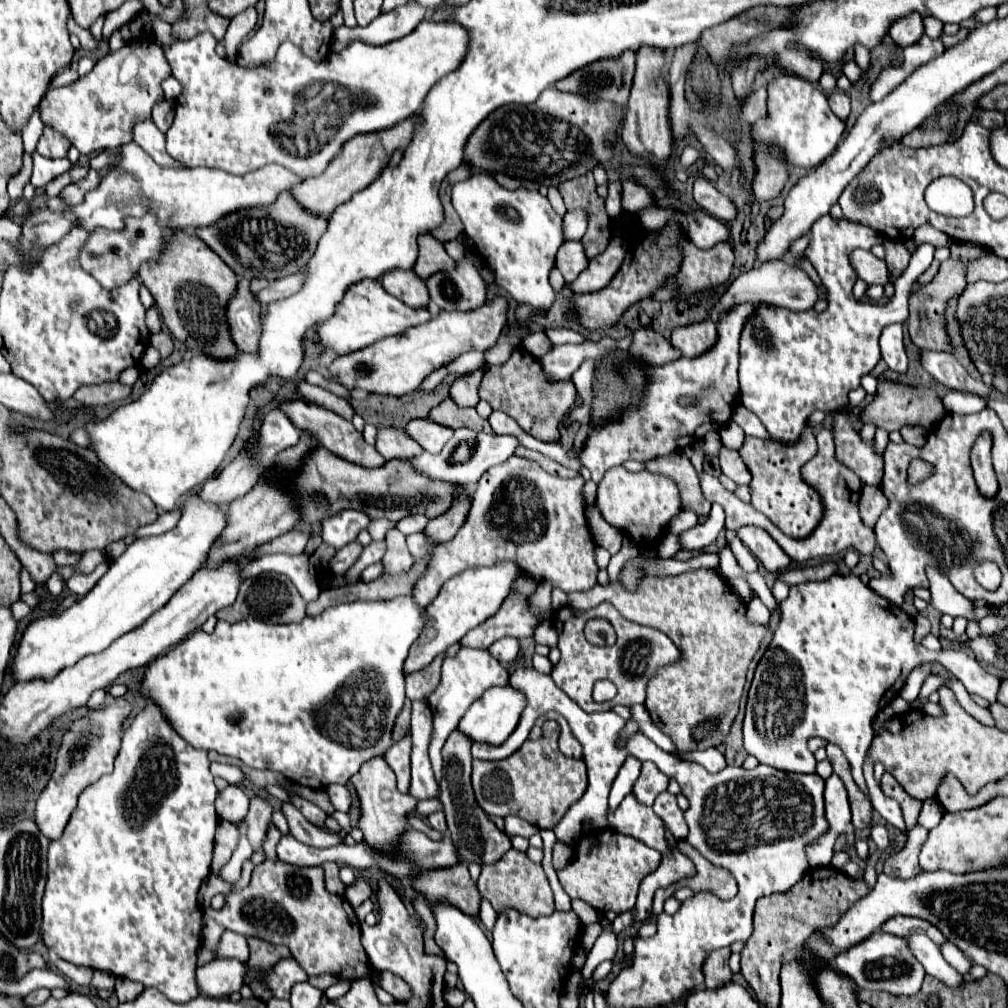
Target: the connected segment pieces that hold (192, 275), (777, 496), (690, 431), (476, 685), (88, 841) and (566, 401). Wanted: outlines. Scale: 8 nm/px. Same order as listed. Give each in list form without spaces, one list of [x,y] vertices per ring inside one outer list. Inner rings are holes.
[[[194,233],[168,235],[162,257],[144,263],[138,277],[150,289],[170,333],[194,353],[228,359],[238,351],[226,323],[226,305],[236,289],[236,275],[200,237]]]
[[[804,429],[800,435],[800,441],[794,447],[780,445],[774,441],[762,441],[756,437],[746,437],[742,449],[738,451],[740,457],[744,459],[746,467],[752,473],[750,481],[750,495],[752,495],[752,505],[758,509],[762,515],[766,515],[782,533],[794,539],[804,539],[814,531],[814,525],[822,521],[822,499],[802,481],[800,469],[814,453],[818,451],[816,439],[812,429]]]
[[[736,305],[726,317],[718,321],[718,343],[704,355],[688,359],[680,357],[660,367],[648,369],[648,383],[642,393],[640,409],[628,407],[616,423],[598,427],[586,441],[582,451],[582,463],[590,469],[596,483],[602,481],[604,473],[628,459],[646,463],[656,457],[664,457],[676,449],[700,441],[708,431],[720,429],[736,407],[738,383],[738,341],[746,319],[756,311],[756,305]],[[682,397],[698,397],[690,407],[680,405]]]
[[[462,647],[456,657],[444,659],[438,689],[434,689],[434,693],[428,697],[428,705],[434,713],[434,729],[432,729],[432,739],[430,739],[430,761],[436,781],[442,779],[442,747],[448,735],[456,729],[458,721],[462,719],[462,713],[466,713],[468,705],[476,701],[486,689],[502,687],[502,685],[508,685],[508,671],[494,657],[490,657],[490,653],[484,649]]]
[[[148,703],[132,721],[132,725],[124,731],[120,753],[114,761],[114,771],[110,775],[100,777],[96,783],[92,783],[78,799],[78,807],[72,813],[64,833],[60,839],[54,839],[48,849],[48,881],[46,891],[42,899],[42,939],[48,949],[52,949],[60,959],[84,965],[90,969],[102,969],[108,973],[114,973],[118,977],[128,977],[132,981],[142,983],[144,987],[156,987],[160,989],[170,1001],[174,1003],[186,1003],[200,995],[200,989],[196,985],[196,953],[202,939],[202,907],[198,905],[198,889],[202,881],[210,875],[210,861],[212,861],[212,849],[214,849],[214,833],[218,825],[218,815],[214,811],[214,799],[216,799],[216,785],[214,777],[210,773],[210,759],[206,749],[196,749],[190,743],[186,743],[166,721],[166,715],[162,711]]]
[[[518,347],[508,363],[486,369],[480,385],[480,397],[486,399],[492,409],[500,409],[516,419],[516,423],[522,423],[524,431],[528,431],[536,439],[558,441],[558,423],[570,411],[576,397],[576,387],[572,381],[550,383],[544,377],[538,359],[534,359],[526,349]]]

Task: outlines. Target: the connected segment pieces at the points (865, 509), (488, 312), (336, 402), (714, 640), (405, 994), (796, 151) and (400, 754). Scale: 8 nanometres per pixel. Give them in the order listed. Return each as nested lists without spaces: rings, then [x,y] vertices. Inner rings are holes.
[[[870,485],[862,487],[862,497],[858,501],[858,509],[860,509],[862,521],[866,521],[866,525],[870,529],[876,525],[880,513],[886,509],[886,505],[888,505],[888,501],[878,487],[870,487]]]
[[[500,295],[492,301],[486,301],[486,305],[472,309],[470,313],[442,311],[438,317],[424,325],[410,327],[402,335],[386,337],[384,341],[338,357],[332,361],[328,371],[332,375],[340,375],[342,385],[348,389],[364,389],[368,393],[384,395],[406,395],[416,391],[432,371],[452,363],[456,357],[468,351],[486,351],[496,345],[500,331],[508,321],[506,313],[508,301]]]
[[[302,381],[298,385],[298,389],[300,389],[300,393],[308,401],[312,401],[316,405],[322,405],[322,407],[326,407],[326,409],[330,409],[330,411],[334,411],[334,413],[338,413],[338,415],[342,415],[346,419],[352,419],[354,411],[352,411],[352,407],[350,407],[350,403],[346,399],[342,399],[342,397],[338,397],[338,395],[334,395],[334,393],[322,389],[322,387],[318,387],[318,385],[312,385],[308,381]]]
[[[714,569],[646,577],[636,593],[624,591],[620,583],[612,583],[568,595],[568,605],[582,611],[594,609],[604,601],[612,603],[628,621],[660,629],[680,651],[680,659],[658,669],[646,685],[644,705],[654,725],[672,737],[680,751],[718,747],[738,713],[746,669],[766,635],[766,627],[746,623],[744,603]]]
[[[382,971],[382,973],[380,973],[378,985],[380,985],[384,991],[388,991],[396,1001],[406,1001],[406,999],[410,997],[410,987],[408,987],[400,977],[396,977],[396,975],[390,973],[390,971]]]
[[[778,75],[768,85],[768,117],[754,123],[754,135],[782,145],[786,161],[806,169],[820,165],[836,149],[844,129],[846,123],[830,111],[820,89],[816,89],[810,81],[790,75]]]
[[[408,735],[402,741],[396,741],[384,755],[386,763],[396,773],[396,787],[400,793],[406,793],[410,787],[410,749],[412,749],[412,741]]]

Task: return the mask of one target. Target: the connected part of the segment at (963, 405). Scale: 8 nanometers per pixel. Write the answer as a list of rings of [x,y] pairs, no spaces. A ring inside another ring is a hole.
[[[951,391],[942,398],[946,411],[958,414],[971,414],[986,408],[986,400],[974,394]]]

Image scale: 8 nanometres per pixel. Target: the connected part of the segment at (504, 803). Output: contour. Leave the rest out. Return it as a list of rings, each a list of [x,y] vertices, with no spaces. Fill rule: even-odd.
[[[554,720],[544,722],[543,737],[526,741],[514,755],[502,761],[480,761],[474,759],[472,787],[480,807],[488,815],[506,817],[516,815],[540,829],[552,829],[558,819],[566,815],[566,809],[580,801],[586,791],[588,777],[582,759],[570,759],[560,753],[558,736],[560,727]],[[510,765],[516,765],[516,777],[510,773]]]

